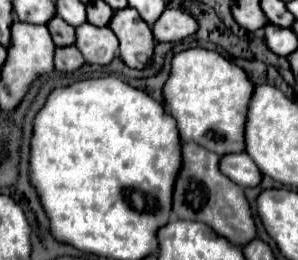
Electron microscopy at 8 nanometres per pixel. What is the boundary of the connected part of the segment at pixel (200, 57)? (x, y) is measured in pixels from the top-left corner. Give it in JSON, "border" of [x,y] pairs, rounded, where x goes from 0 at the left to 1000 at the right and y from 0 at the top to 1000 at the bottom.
{"border":[[[688,185],[614,192],[581,223],[574,300],[547,331],[567,431],[587,446],[614,546],[661,546],[708,585],[802,592],[822,585],[815,492],[829,469],[829,400],[849,369],[856,323],[836,285],[742,215]]]}

